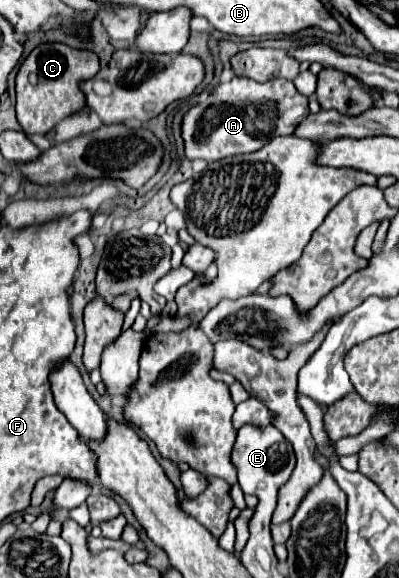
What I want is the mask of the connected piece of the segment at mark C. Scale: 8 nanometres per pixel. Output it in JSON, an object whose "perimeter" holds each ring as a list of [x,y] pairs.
{"perimeter":[[[43,42],[23,60],[17,78],[17,120],[25,134],[45,134],[57,122],[85,106],[79,82],[99,72],[99,56],[87,48],[71,48],[61,42]]]}

